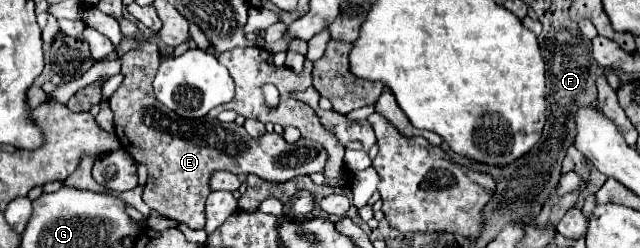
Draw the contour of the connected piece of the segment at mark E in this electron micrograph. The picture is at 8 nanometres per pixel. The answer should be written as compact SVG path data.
M145 42L143 46L123 54L121 72L125 76L123 84L111 96L109 104L115 114L115 134L119 132L121 146L131 154L135 162L141 162L149 168L149 178L143 190L143 202L157 214L165 218L173 218L177 222L187 224L189 228L203 228L205 226L205 203L211 188L209 176L213 170L229 170L233 174L257 174L269 182L287 182L301 174L321 172L327 164L327 150L311 140L297 140L295 144L285 142L279 134L265 134L261 138L251 138L243 126L223 124L217 118L201 118L201 120L187 120L177 116L173 110L163 106L151 88L151 82L159 68L159 50L153 42Z

